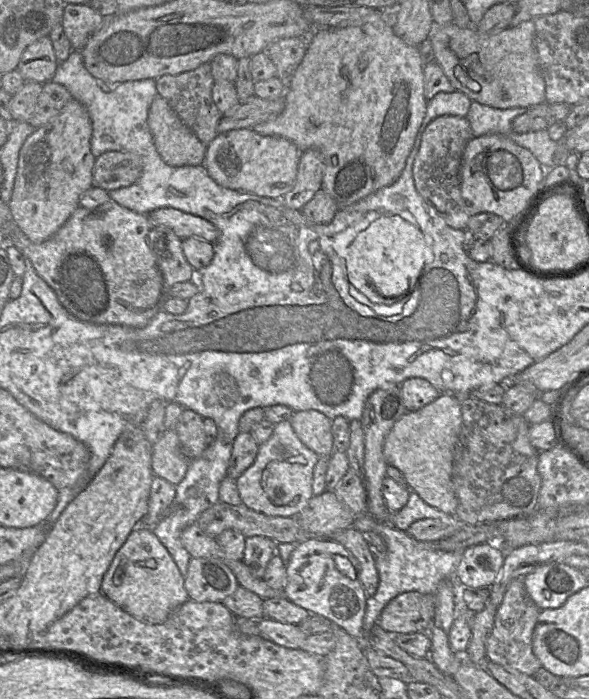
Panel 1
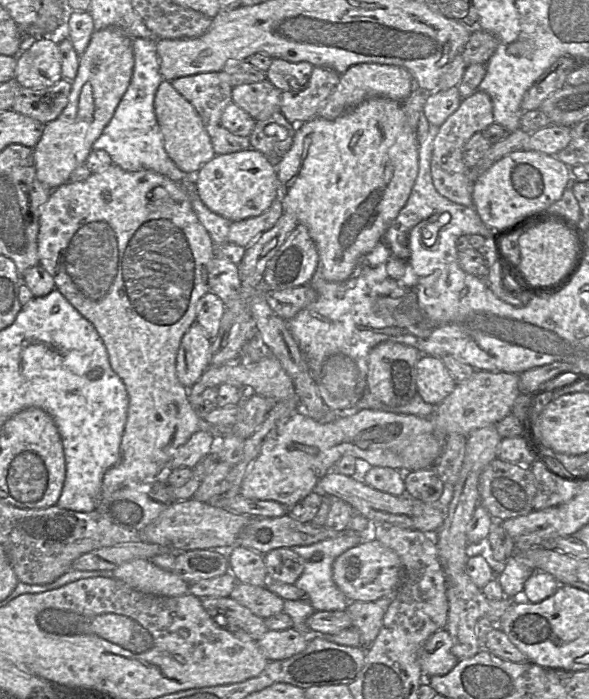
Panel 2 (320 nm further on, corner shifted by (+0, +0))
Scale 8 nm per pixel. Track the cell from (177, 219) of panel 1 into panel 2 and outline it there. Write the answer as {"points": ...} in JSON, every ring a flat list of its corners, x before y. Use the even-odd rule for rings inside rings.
{"points":[[281,197,260,215,230,224,227,242,246,248,263,232,272,228,284,213]]}

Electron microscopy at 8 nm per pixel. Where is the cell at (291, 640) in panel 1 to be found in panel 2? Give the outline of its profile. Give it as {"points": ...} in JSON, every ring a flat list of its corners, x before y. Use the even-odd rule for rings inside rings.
{"points":[[230,597,202,598,201,602,213,621,230,632,243,630,258,641,268,631,264,619]]}

